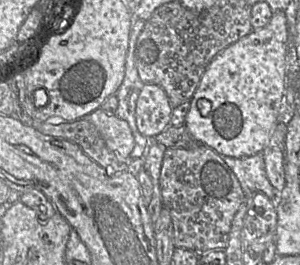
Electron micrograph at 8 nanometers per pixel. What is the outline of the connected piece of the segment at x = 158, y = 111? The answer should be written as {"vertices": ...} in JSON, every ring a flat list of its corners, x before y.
{"vertices":[[144,84,135,109,139,132,149,139,171,125,172,105,164,89,155,84]]}

